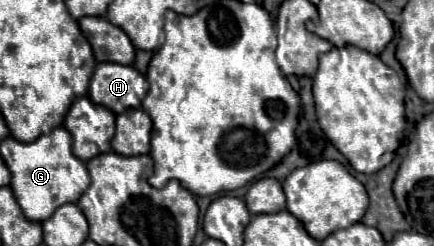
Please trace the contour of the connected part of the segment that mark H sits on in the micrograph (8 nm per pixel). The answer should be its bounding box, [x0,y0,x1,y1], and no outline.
[89,62,147,114]

